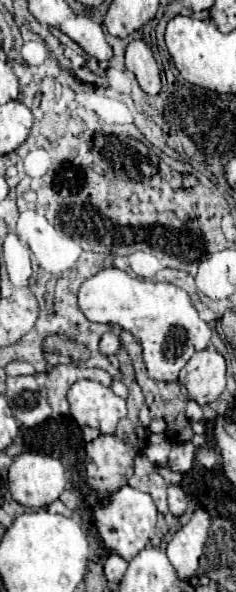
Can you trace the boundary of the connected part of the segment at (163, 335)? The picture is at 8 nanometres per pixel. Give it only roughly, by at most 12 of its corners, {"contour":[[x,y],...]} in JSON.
{"contour":[[105,268],[79,288],[91,322],[129,330],[173,382],[209,346],[185,290]]}

